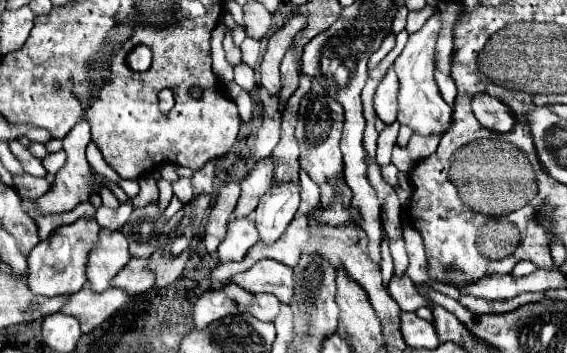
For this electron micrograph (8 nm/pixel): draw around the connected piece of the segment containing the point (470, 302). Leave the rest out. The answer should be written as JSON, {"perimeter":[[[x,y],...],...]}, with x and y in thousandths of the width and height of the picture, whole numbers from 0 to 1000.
{"perimeter":[[[917,830],[903,847],[889,847],[889,853],[864,853],[864,847],[847,847],[836,836],[815,836],[808,853],[822,870],[832,875],[836,887],[892,887],[892,881],[907,881],[914,870],[921,870],[924,858],[942,858],[959,847],[959,830]]]}

